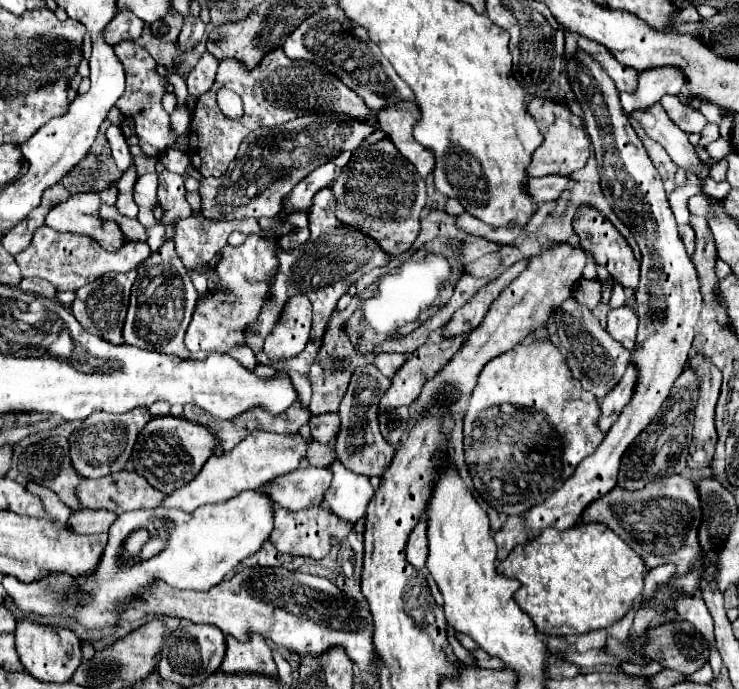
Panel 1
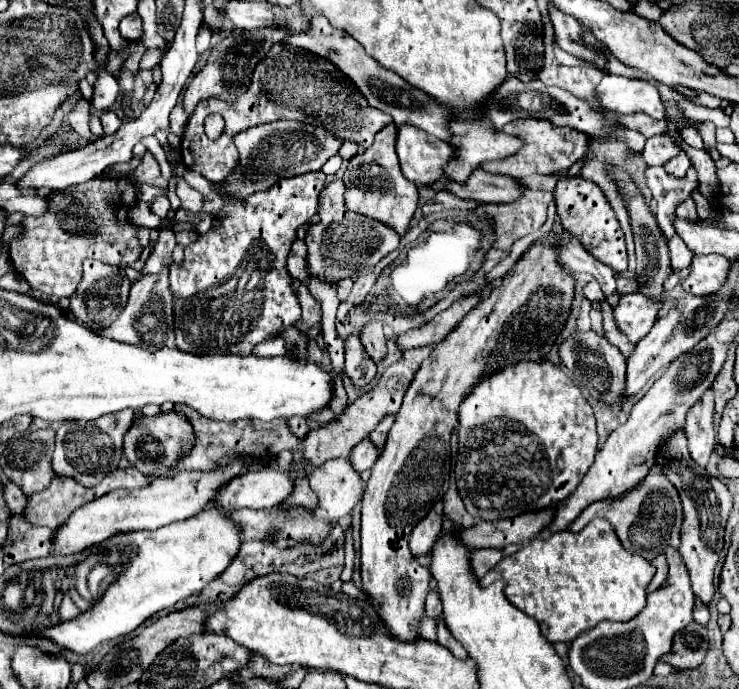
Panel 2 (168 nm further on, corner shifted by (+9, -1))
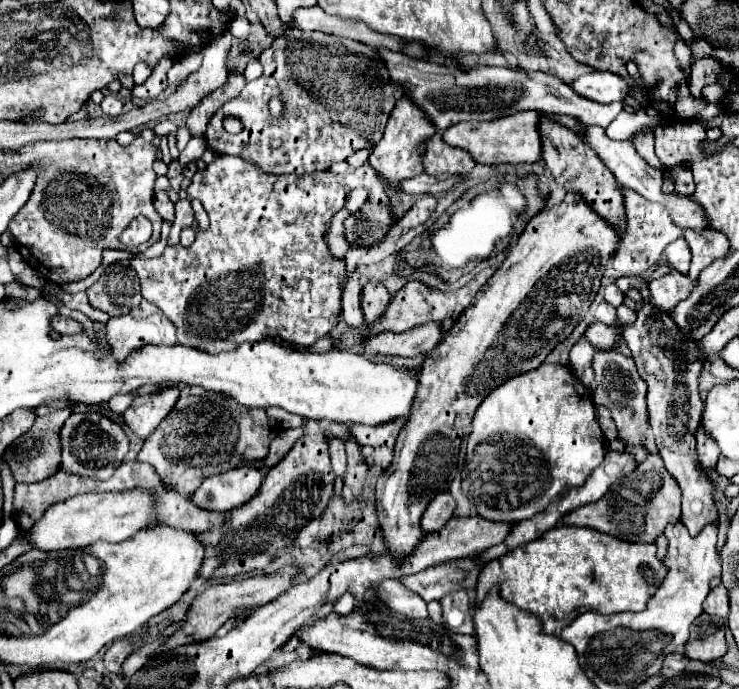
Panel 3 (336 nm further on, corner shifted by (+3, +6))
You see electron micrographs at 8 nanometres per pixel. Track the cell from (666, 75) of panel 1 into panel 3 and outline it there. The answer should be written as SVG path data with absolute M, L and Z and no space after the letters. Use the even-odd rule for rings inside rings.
M591 71L591 73L575 79L571 83L571 89L585 99L591 99L597 103L613 103L613 101L625 99L629 85L625 83L625 79L617 77L615 73Z

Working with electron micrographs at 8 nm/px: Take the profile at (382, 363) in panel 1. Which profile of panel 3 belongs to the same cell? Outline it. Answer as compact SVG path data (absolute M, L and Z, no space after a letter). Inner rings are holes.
M367 281L361 289L361 309L365 315L365 321L377 321L377 313L385 309L389 303L391 293L381 281Z

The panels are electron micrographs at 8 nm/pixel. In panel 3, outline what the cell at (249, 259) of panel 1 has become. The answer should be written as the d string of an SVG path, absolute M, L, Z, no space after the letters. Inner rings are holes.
M219 155L213 163L209 163L203 171L197 171L191 179L191 185L187 187L189 197L195 197L203 203L205 211L209 211L211 227L207 231L197 231L197 239L189 245L169 245L161 257L157 259L131 259L131 267L135 269L139 281L141 281L141 295L149 301L155 303L177 327L177 339L179 343L187 347L195 347L205 353L221 353L221 351L233 351L245 341L263 341L269 337L281 337L283 341L291 341L297 345L311 347L317 339L323 335L329 335L329 331L337 325L339 315L341 315L341 297L343 297L343 279L347 275L347 267L343 259L337 259L331 255L329 245L325 241L329 221L331 217L345 205L345 189L337 181L337 177L329 171L321 173L311 173L311 175L273 175L265 173L261 167L257 167L253 161L243 159L243 157L231 157L231 155Z

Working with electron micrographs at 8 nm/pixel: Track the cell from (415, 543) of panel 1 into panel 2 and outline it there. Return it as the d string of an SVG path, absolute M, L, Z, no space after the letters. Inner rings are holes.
M429 512L429 514L413 528L411 538L409 538L409 550L411 550L411 554L413 554L415 558L427 554L427 552L433 548L435 540L439 538L439 532L441 532L441 522L443 522L443 518L441 518L439 514Z

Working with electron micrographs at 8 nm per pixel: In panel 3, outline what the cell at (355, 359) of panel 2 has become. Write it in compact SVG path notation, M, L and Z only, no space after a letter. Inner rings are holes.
M353 271L353 275L349 277L345 291L343 291L343 319L347 321L347 325L365 325L363 313L361 313L361 305L359 305L359 293L361 291L361 281L357 271Z

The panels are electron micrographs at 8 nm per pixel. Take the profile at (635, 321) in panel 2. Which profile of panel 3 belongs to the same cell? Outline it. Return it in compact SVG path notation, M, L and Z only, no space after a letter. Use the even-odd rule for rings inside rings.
M671 271L649 283L651 299L647 299L647 301L653 301L653 305L657 305L657 309L671 311L679 301L689 297L689 293L693 291L695 285L697 285L697 279L691 279L689 275Z

